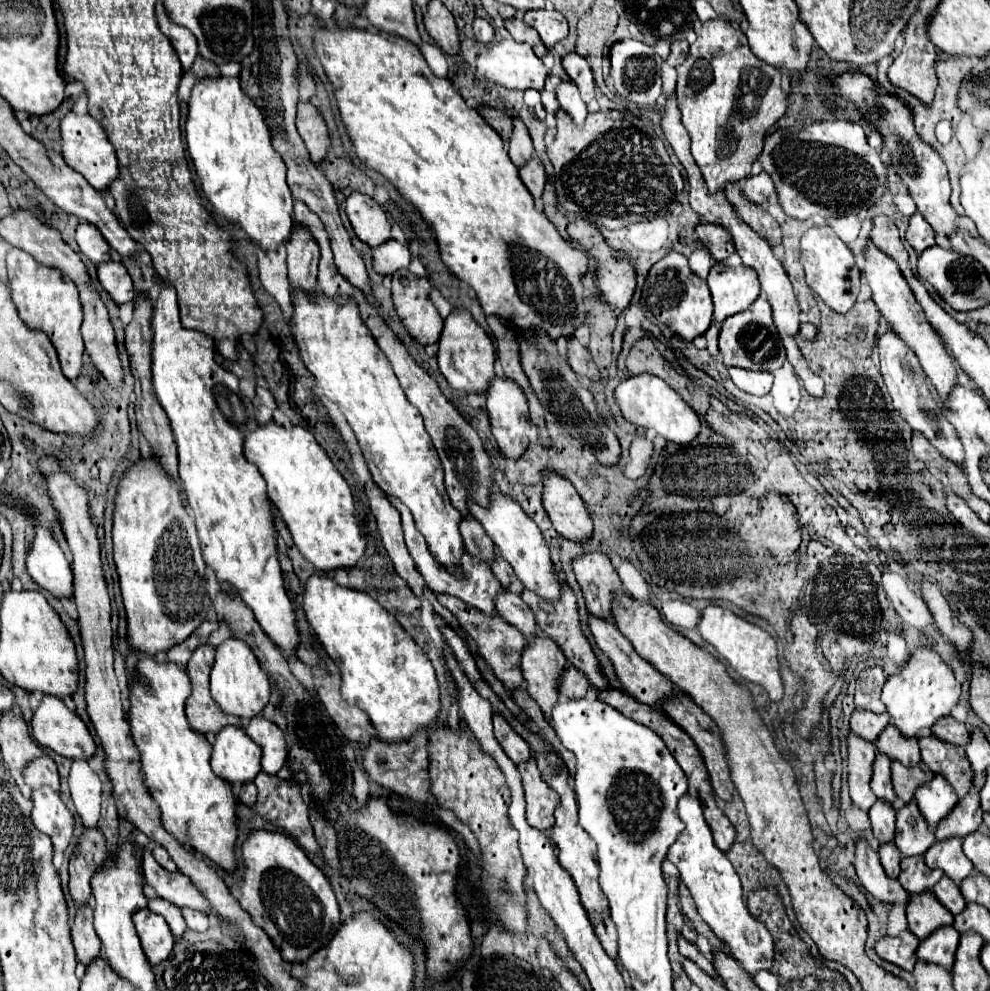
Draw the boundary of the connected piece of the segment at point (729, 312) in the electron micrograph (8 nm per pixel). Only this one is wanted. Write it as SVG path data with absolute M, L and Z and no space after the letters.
M717 262L709 276L707 286L713 296L715 314L713 318L717 322L723 322L725 318L747 310L759 296L759 280L755 270L747 266L727 266L723 262Z

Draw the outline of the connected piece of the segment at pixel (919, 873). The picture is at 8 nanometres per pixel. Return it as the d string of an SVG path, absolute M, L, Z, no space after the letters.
M903 858L901 860L901 874L899 884L909 894L921 894L925 890L931 890L943 876L943 870L931 870L925 866L923 858Z

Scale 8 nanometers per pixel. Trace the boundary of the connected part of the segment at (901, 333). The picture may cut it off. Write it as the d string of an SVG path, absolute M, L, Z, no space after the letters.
M867 240L867 248L863 252L863 262L861 262L861 280L869 286L871 290L871 298L877 304L883 320L895 330L895 334L907 344L911 346L911 350L917 354L927 378L933 382L933 386L937 388L941 398L947 398L947 394L951 392L951 388L955 386L957 380L957 368L955 362L949 358L945 344L941 340L939 334L935 334L933 326L927 322L923 308L919 306L919 302L915 300L915 296L911 294L911 288L907 286L907 280L903 278L899 266L895 264L895 260L885 254L881 248L877 248L873 244L873 240Z

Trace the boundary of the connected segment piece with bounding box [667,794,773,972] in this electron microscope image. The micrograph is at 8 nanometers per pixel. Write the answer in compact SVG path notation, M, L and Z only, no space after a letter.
M683 794L679 800L679 818L685 824L685 830L679 834L677 842L669 848L667 858L679 868L681 872L681 880L685 882L685 886L689 888L695 904L697 904L697 912L701 914L701 918L709 924L709 928L731 948L733 958L747 970L747 972L755 972L755 970L769 970L773 964L773 942L771 942L771 934L767 932L767 928L757 922L745 902L743 902L743 890L741 890L741 882L739 876L735 872L735 868L731 866L731 862L727 860L727 856L715 846L711 830L703 818L703 810L701 810L701 802L697 798L693 798L691 794Z

